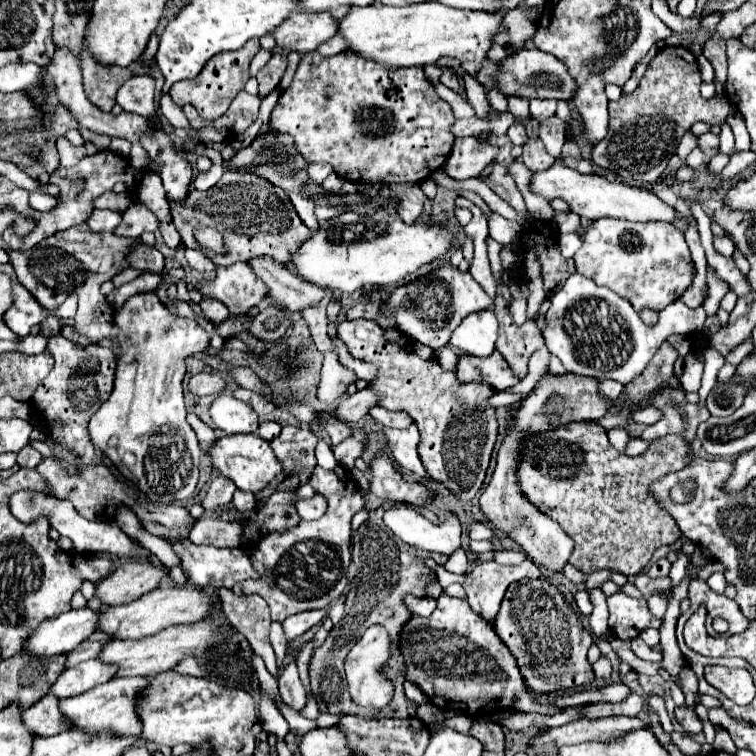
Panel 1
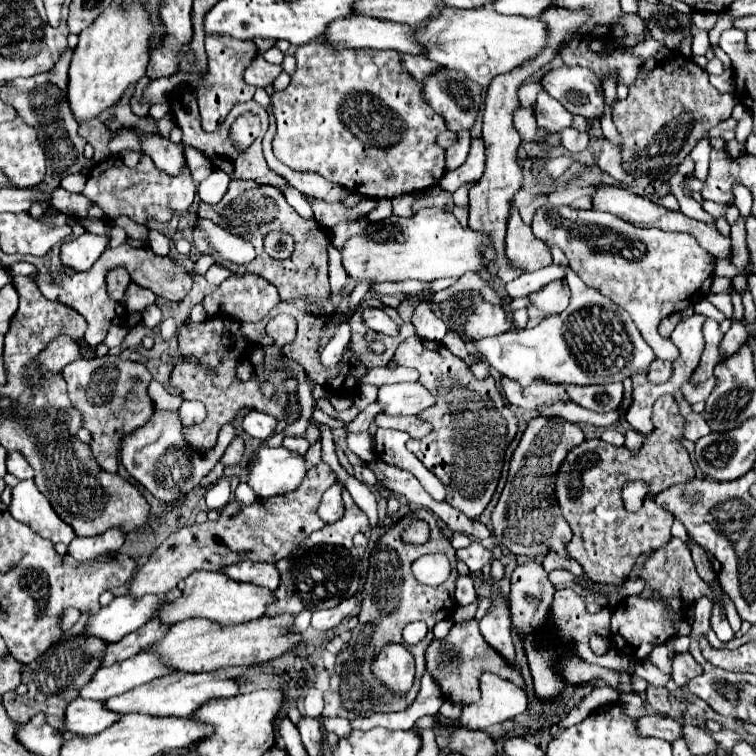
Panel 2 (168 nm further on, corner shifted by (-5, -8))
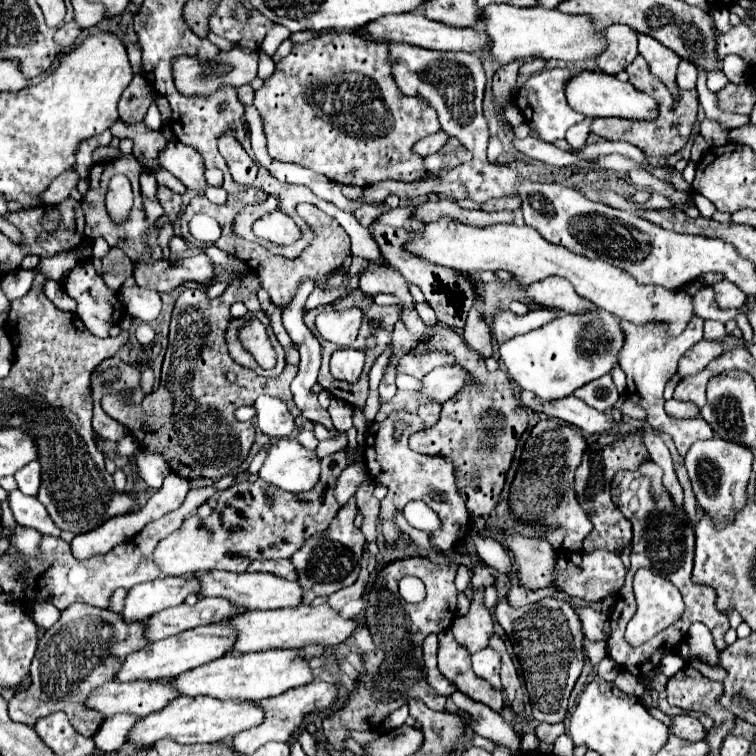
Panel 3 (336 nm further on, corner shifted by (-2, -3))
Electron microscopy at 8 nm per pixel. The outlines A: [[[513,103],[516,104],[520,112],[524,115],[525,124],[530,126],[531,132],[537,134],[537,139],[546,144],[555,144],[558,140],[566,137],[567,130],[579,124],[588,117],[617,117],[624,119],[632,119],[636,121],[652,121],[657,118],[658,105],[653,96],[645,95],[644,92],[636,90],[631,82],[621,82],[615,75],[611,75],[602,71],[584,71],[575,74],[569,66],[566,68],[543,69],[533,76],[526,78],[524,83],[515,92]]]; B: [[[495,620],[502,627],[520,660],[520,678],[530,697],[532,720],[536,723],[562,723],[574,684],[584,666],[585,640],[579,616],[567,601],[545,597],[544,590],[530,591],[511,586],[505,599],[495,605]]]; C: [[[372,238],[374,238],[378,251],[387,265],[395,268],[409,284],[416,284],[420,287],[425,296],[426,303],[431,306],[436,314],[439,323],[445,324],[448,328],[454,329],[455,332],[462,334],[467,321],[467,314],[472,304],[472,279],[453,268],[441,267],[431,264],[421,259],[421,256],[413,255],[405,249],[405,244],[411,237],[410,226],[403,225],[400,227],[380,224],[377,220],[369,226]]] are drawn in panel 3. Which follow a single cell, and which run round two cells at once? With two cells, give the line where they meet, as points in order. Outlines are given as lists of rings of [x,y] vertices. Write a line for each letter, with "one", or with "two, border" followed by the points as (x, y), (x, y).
A: two, border (576, 74), (565, 84), (564, 95), (567, 101), (584, 117)
B: two, border (544, 597), (523, 606), (512, 606), (507, 602), (506, 598)
C: one

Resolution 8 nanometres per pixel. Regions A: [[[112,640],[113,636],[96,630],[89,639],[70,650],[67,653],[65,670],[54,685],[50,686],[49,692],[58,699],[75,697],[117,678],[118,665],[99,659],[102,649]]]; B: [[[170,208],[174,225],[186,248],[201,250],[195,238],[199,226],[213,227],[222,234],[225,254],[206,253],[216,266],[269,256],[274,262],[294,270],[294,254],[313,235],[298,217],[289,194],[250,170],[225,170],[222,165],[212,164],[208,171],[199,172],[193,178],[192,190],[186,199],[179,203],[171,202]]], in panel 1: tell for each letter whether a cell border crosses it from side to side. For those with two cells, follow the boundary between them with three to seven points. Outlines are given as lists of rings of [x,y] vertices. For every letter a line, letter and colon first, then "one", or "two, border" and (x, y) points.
A: two, border (98, 658), (89, 658), (65, 668)
B: two, border (225, 170), (221, 177), (206, 190), (192, 188)

